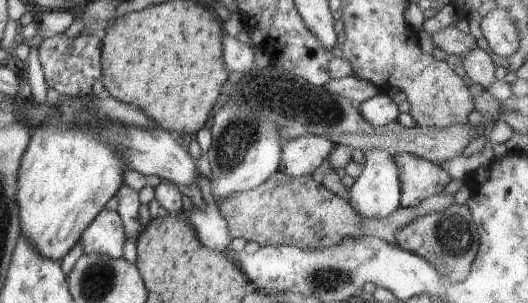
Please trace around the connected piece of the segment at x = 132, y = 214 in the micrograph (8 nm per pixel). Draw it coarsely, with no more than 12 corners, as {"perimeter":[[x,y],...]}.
{"perimeter":[[122,183],[114,193],[125,233],[137,241],[139,192]]}

